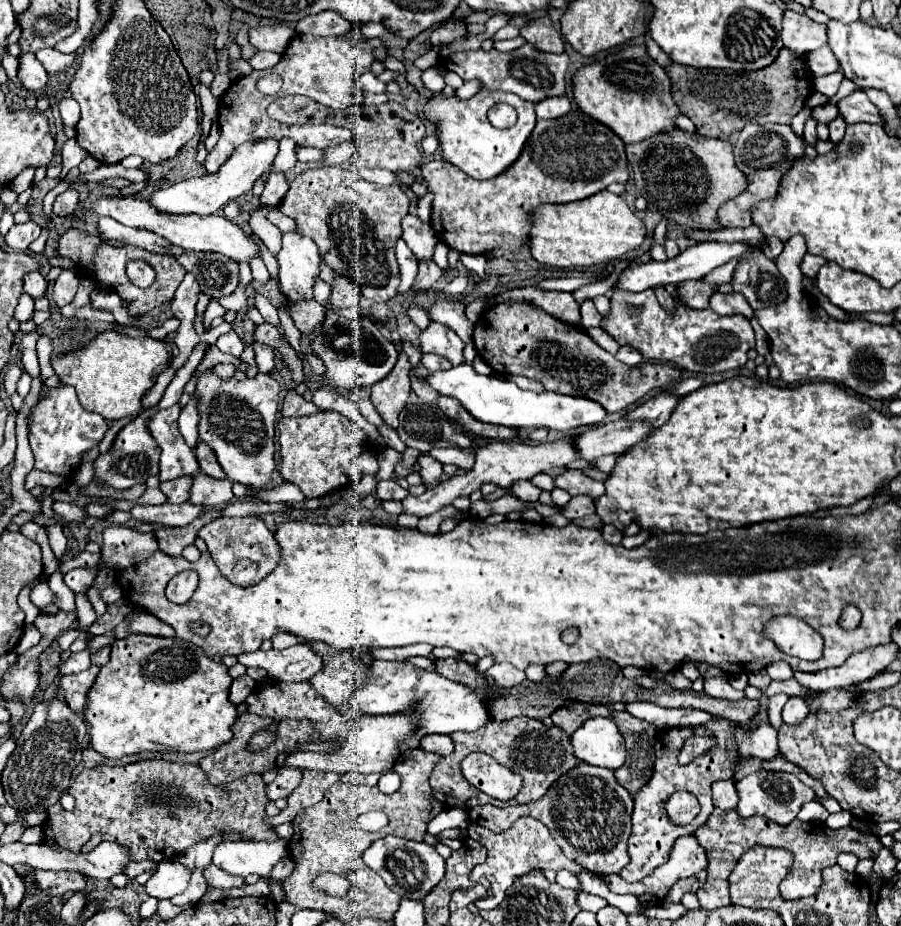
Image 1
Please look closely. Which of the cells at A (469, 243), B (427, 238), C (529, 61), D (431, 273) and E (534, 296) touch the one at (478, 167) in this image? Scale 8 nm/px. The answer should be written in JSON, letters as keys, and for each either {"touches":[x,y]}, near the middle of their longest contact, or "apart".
{"A":{"touches":[497,174]},"B":"apart","C":{"touches":[509,93]},"D":"apart","E":"apart"}

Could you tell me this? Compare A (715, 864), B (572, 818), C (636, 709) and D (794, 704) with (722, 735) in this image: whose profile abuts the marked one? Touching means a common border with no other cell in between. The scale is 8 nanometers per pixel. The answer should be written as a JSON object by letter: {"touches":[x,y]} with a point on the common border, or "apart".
{"A":{"touches":[705,821]},"B":{"touches":[629,836]},"C":{"touches":[674,726]},"D":"apart"}

